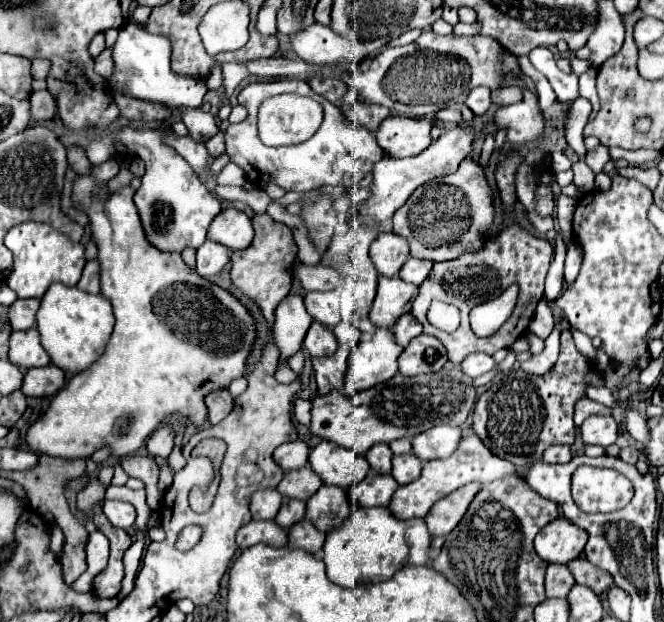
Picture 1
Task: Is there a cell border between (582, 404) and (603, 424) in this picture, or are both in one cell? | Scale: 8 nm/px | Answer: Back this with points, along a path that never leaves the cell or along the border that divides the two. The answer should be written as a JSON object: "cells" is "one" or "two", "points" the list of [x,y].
{"cells":"two","points":[[578,428],[590,415],[611,414]]}

